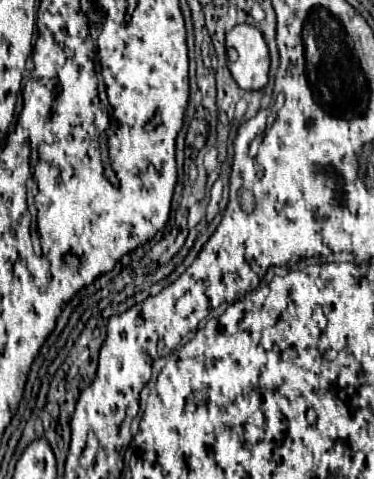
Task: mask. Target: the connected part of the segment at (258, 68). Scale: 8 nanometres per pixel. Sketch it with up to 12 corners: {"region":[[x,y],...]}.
{"region":[[234,26],[228,68],[244,90],[264,88],[270,54],[260,28]]}

